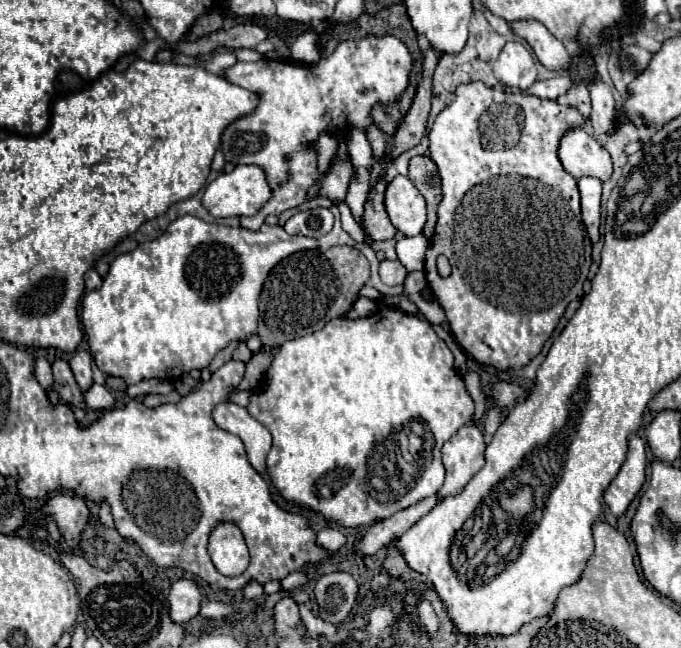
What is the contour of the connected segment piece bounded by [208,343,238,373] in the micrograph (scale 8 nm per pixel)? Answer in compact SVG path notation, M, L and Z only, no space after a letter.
M230 343L226 349L222 349L214 359L212 359L212 363L210 363L210 373L214 373L218 367L222 367L224 363L228 363L230 359L232 359L232 351L238 347L238 343Z

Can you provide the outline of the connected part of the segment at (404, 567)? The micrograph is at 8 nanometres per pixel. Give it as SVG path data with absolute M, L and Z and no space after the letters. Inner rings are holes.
M392 539L392 543L388 543L386 547L386 559L384 559L384 569L388 571L388 575L396 575L400 579L414 579L418 583L424 583L426 587L432 587L424 575L412 571L408 567L408 563L404 563L404 557L400 555L400 551L396 551L396 539Z

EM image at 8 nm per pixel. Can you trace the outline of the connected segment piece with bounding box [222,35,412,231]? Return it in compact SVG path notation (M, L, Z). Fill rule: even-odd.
M392 35L342 41L332 55L320 57L320 61L312 63L312 65L290 65L290 63L274 61L274 59L260 59L254 63L240 63L238 61L234 67L230 67L224 77L230 83L236 83L248 91L260 93L260 103L252 111L250 117L242 117L242 119L234 121L222 133L222 153L224 153L226 161L230 161L230 163L260 165L263 170L266 170L267 179L272 189L271 199L256 215L240 217L240 225L256 231L264 223L266 216L279 216L288 209L302 205L308 201L308 189L314 183L320 183L318 195L328 197L332 203L344 201L348 185L354 177L352 159L348 157L348 159L344 159L344 163L336 163L336 167L330 165L326 173L320 173L318 171L318 153L312 151L312 147L308 149L308 143L316 143L324 131L334 133L334 131L342 131L344 127L358 127L366 133L366 139L372 145L372 159L380 159L380 155L384 155L384 151L386 151L386 141L384 141L382 131L374 123L370 111L372 111L372 107L376 107L380 103L392 105L400 99L404 89L408 87L410 69L412 69L412 57L410 57L406 45Z

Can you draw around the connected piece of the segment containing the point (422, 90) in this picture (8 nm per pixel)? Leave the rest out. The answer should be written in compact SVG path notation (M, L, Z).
M430 47L426 51L422 83L416 89L416 97L414 97L414 103L412 103L408 115L404 117L396 135L392 137L392 145L394 145L396 155L418 145L426 133L426 121L428 121L430 99L432 99L432 75L434 75L434 69L436 69L436 63L440 61L440 57L442 57L442 51L436 51L434 47Z

